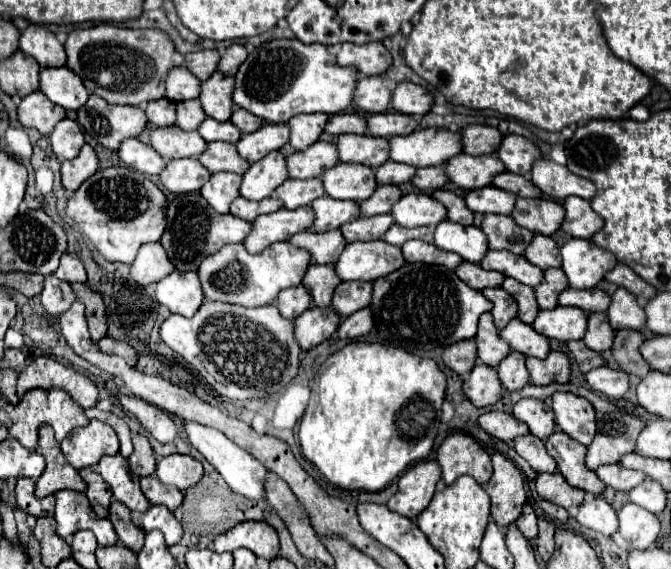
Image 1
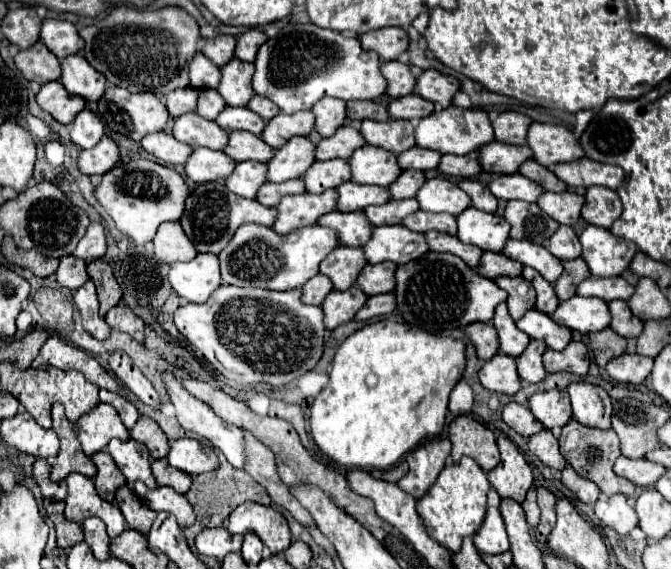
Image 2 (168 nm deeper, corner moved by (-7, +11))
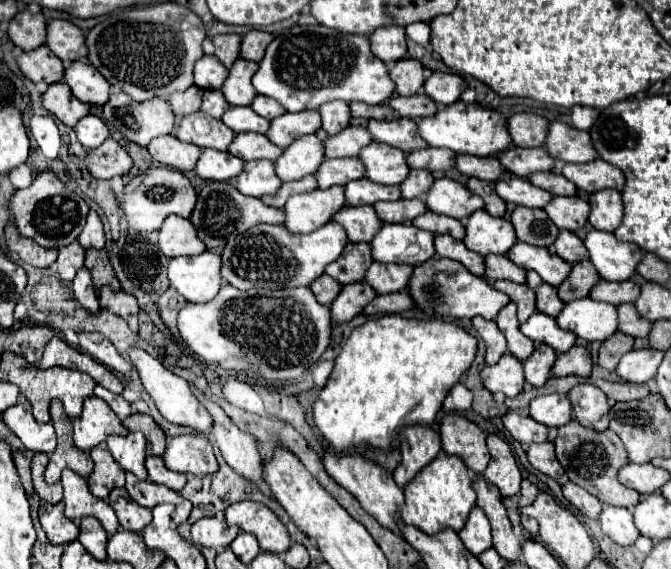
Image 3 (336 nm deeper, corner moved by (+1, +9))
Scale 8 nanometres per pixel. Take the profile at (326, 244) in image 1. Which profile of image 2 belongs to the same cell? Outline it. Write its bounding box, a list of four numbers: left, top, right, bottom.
[318,211,374,247]

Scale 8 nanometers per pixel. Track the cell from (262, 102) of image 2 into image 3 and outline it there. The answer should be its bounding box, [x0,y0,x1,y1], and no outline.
[250,95,284,121]

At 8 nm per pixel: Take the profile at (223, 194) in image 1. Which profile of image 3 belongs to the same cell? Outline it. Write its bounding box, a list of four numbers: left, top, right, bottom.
[234,161,282,197]

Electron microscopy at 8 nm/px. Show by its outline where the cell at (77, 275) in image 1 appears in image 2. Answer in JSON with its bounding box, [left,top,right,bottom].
[74,221,106,263]

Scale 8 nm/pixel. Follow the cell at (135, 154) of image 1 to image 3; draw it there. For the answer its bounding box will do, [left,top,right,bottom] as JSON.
[146,135,202,171]

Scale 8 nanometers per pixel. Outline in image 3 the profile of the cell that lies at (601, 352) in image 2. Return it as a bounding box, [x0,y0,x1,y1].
[598,331,634,371]

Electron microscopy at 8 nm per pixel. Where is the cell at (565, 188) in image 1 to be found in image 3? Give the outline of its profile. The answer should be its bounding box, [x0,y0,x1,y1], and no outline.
[562,159,624,193]

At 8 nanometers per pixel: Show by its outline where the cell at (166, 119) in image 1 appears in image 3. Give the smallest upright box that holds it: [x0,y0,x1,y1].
[168,85,200,119]

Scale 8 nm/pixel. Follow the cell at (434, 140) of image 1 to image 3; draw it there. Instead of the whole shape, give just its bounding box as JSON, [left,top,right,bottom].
[418,101,512,157]

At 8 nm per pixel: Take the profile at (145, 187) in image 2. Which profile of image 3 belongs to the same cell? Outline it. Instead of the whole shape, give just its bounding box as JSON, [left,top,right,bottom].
[116,167,196,235]

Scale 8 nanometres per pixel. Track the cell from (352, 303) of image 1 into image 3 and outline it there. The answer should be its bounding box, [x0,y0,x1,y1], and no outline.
[364,263,412,295]

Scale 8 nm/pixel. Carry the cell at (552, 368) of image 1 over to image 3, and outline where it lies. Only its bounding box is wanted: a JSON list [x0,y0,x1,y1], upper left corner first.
[552,345,592,377]

